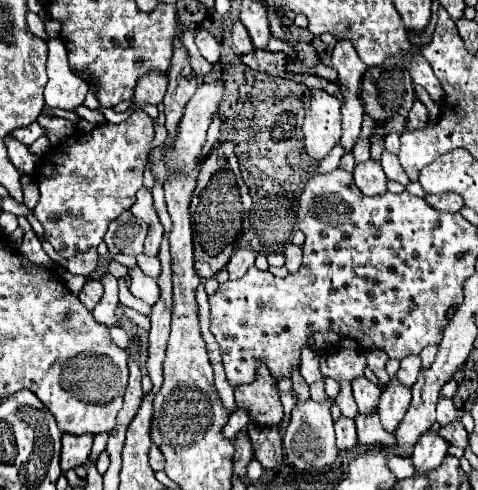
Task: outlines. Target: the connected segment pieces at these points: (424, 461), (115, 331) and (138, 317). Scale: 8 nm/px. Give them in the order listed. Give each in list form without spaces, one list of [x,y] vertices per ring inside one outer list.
[[[427,431],[419,437],[419,441],[415,443],[411,461],[417,469],[417,473],[427,473],[433,471],[435,467],[439,467],[439,463],[445,459],[449,449],[449,443],[435,431]]]
[[[108,327],[108,329],[113,341],[119,347],[128,350],[128,345],[130,343],[130,335],[128,335],[126,331],[120,327]]]
[[[120,304],[120,307],[123,309],[124,314],[130,318],[137,326],[144,328],[145,330],[150,330],[150,319],[149,317],[142,315],[135,311],[134,309],[131,309],[129,307],[126,307],[123,304]]]

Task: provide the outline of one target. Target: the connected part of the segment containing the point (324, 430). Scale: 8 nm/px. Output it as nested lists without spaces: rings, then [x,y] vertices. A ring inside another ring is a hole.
[[[325,379],[325,401],[313,401],[307,399],[303,403],[297,403],[291,411],[291,419],[289,425],[285,429],[285,437],[283,437],[283,445],[285,445],[285,453],[287,459],[297,467],[297,469],[321,469],[325,465],[331,465],[337,457],[337,447],[335,447],[335,431],[334,421],[330,414],[331,405],[337,397],[339,385],[335,379]]]

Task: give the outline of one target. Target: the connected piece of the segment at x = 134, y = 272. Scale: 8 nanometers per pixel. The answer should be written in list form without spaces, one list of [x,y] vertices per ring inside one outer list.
[[[139,267],[129,269],[129,273],[131,273],[131,285],[129,285],[131,295],[145,301],[147,305],[153,305],[159,295],[159,287],[157,287],[155,279],[143,275],[143,271]]]

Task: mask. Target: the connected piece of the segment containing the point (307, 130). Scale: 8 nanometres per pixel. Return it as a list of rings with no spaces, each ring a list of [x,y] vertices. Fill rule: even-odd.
[[[309,89],[309,107],[305,107],[303,143],[309,157],[321,161],[341,139],[341,103],[323,89]]]

